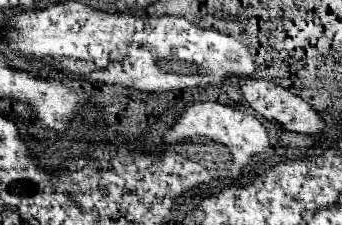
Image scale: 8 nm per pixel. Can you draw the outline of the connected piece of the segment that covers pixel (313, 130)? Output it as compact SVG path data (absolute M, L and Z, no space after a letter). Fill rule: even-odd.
M241 80L241 84L245 100L269 122L309 136L319 134L325 128L325 120L319 116L319 112L289 90L267 80Z

